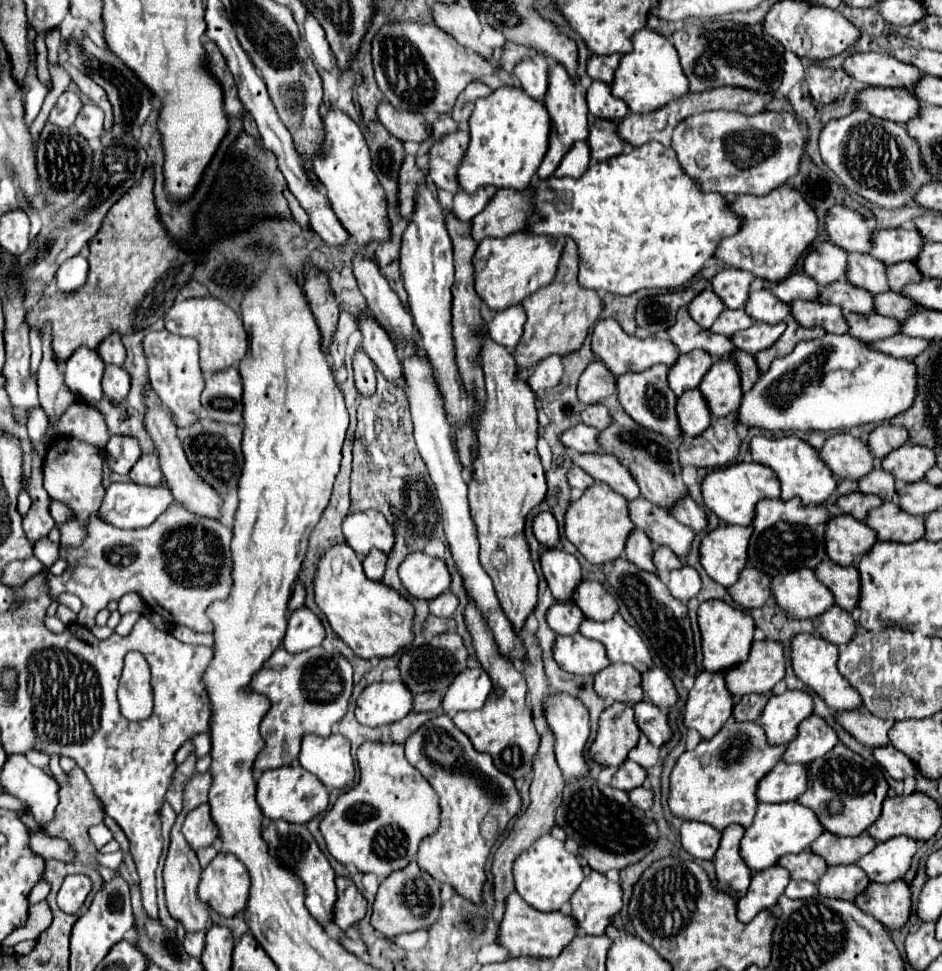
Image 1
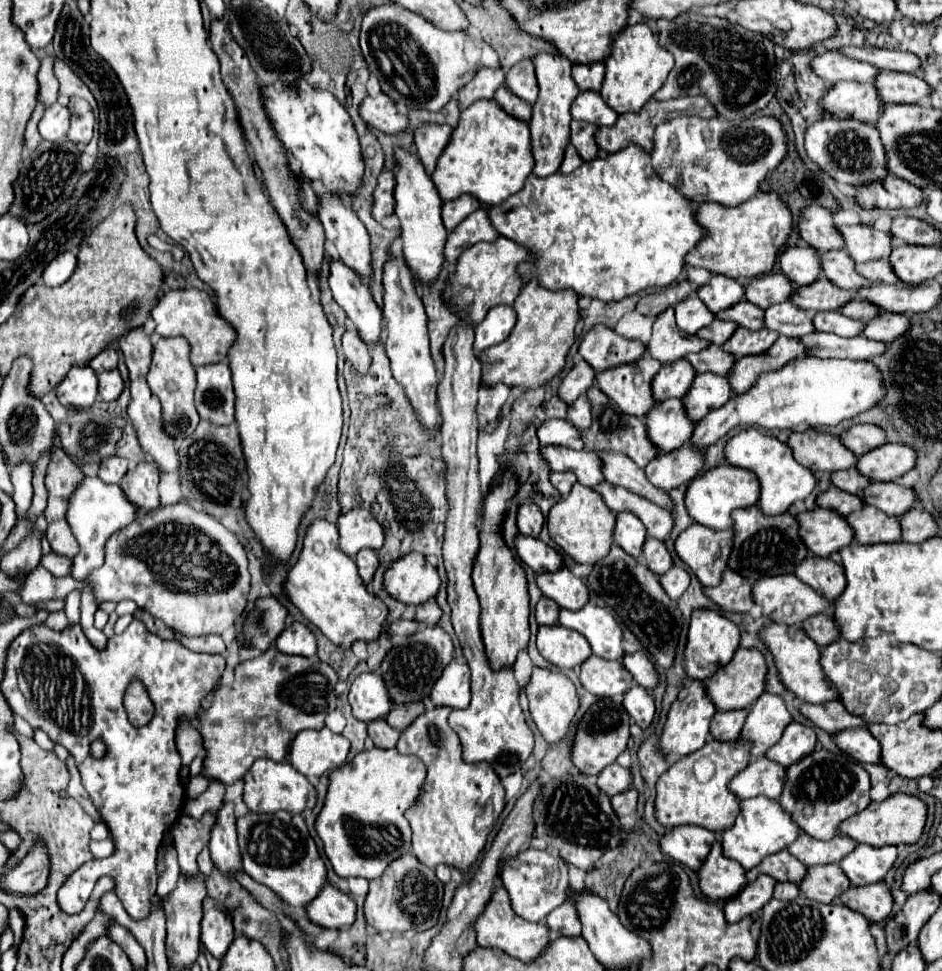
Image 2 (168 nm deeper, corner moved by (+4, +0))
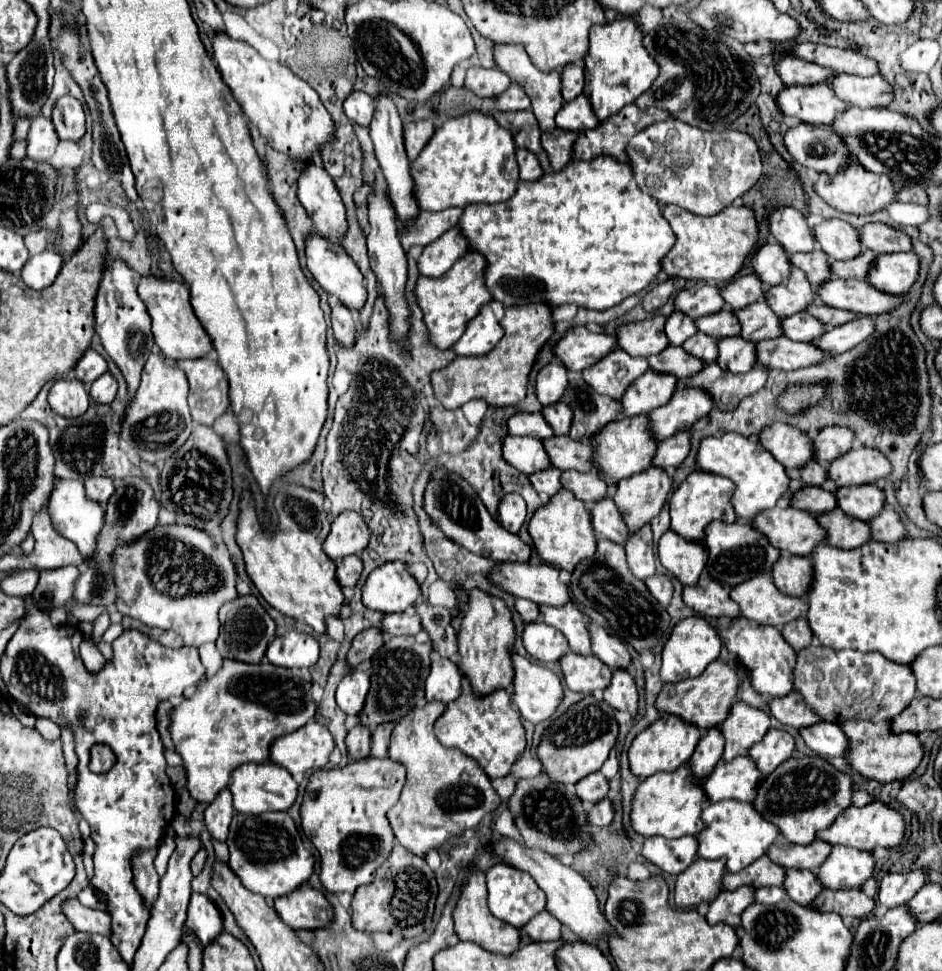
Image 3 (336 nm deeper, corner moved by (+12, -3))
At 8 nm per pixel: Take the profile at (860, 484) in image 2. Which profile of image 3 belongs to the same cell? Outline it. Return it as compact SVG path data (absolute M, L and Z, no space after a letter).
M809 462L803 468L799 468L799 476L803 480L803 484L813 484L813 486L821 486L827 480L827 470L825 464L819 462Z

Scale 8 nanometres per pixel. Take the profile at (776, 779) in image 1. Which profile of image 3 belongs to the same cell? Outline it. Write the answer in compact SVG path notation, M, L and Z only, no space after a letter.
M741 756L733 758L731 762L717 764L715 770L707 776L703 790L709 802L719 802L727 798L753 802L759 780L761 772L757 770L755 762L747 756Z

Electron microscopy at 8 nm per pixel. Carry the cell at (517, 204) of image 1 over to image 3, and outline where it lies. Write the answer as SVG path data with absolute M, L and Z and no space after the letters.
M451 228L433 244L423 248L421 258L417 260L417 270L421 276L439 278L443 276L465 252L469 250L467 240L461 236L459 228Z

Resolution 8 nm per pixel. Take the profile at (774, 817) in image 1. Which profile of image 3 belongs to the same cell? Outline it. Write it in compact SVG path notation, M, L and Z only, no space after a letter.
M721 800L715 804L707 804L701 812L701 820L705 822L705 828L697 834L697 856L725 858L729 872L739 872L761 858L769 844L773 844L773 840L779 836L777 826L761 818L761 814L757 814L757 810L753 810L753 806L747 802Z

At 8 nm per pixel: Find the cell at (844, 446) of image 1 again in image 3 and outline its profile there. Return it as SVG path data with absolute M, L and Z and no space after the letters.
M773 422L759 434L759 444L785 468L799 468L813 460L813 444L805 432L785 422Z

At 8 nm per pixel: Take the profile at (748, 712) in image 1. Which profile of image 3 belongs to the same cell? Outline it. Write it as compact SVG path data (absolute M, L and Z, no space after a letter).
M717 728L707 730L707 736L699 740L693 756L689 758L689 768L695 778L699 778L699 780L707 778L713 772L715 764L723 756L723 742L725 740Z

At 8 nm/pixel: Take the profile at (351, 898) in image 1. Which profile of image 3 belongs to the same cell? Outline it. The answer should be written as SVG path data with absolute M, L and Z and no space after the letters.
M303 884L285 898L275 898L275 912L293 930L317 930L333 918L333 908L325 894L309 884Z

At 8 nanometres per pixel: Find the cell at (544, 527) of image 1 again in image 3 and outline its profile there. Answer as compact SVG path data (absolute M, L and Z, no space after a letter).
M507 494L501 502L499 502L499 522L505 530L509 530L511 534L517 534L519 528L523 526L525 522L525 512L527 506L525 506L525 500L519 496L519 494Z

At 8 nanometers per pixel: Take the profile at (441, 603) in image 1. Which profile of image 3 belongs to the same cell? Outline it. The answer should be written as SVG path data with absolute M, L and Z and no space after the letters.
M401 612L401 614L387 614L377 628L385 636L405 636L405 634L417 634L421 630L421 620L413 612Z

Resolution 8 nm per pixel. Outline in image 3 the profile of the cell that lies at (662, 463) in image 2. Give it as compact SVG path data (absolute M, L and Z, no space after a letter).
M647 468L617 484L615 504L629 532L649 524L663 508L671 492L671 476L659 468Z

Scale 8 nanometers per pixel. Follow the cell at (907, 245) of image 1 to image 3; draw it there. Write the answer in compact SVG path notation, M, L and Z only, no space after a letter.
M823 220L813 228L813 236L829 260L851 260L861 252L859 234L845 220Z

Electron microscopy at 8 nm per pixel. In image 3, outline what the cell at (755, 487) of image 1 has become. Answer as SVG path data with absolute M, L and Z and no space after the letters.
M695 470L691 472L677 490L673 490L671 498L669 498L669 512L671 512L671 530L675 534L679 534L685 540L697 542L705 538L705 526L713 520L721 520L721 522L735 522L735 512L731 506L731 494L733 494L733 482L729 482L729 478L721 478L717 474L709 474L703 470Z

